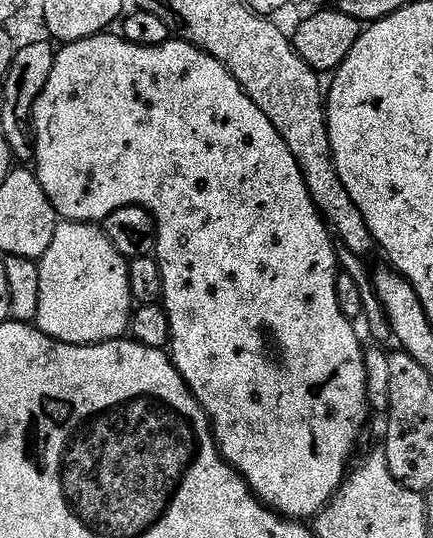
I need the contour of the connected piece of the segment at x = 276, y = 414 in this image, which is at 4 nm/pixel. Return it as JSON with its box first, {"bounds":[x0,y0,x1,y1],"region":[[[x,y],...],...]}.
{"bounds":[32,31,368,519],"region":[[[107,31],[97,37],[72,41],[55,52],[52,75],[48,75],[48,83],[44,83],[40,99],[36,99],[32,122],[38,181],[62,221],[102,223],[108,215],[129,205],[143,205],[154,216],[158,225],[157,256],[162,259],[178,257],[178,269],[163,268],[164,291],[160,302],[168,315],[168,352],[176,371],[210,418],[214,441],[222,458],[250,484],[259,501],[287,519],[313,519],[346,480],[351,468],[350,456],[358,445],[358,436],[366,425],[368,414],[364,345],[358,342],[355,322],[346,317],[344,311],[340,311],[340,303],[336,303],[336,279],[340,270],[334,254],[335,238],[312,203],[312,195],[304,183],[297,159],[288,151],[288,143],[280,139],[268,115],[252,103],[242,84],[216,58],[181,39],[144,47],[112,34]]]}

